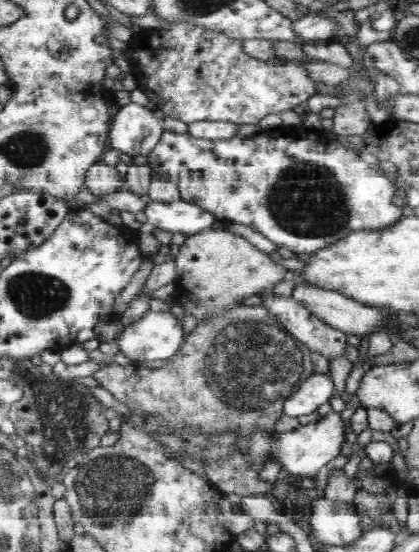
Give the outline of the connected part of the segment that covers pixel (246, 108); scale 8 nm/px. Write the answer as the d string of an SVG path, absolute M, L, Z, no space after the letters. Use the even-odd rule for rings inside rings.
M183 21L183 23L173 23L173 25L161 25L159 29L147 31L147 45L145 43L141 43L137 47L133 45L133 49L135 49L135 67L133 69L135 69L135 73L139 73L138 85L141 85L141 90L145 91L149 101L157 107L157 110L163 111L165 116L181 120L188 125L199 121L230 122L241 126L258 124L267 115L281 114L282 111L293 110L303 101L307 101L315 93L315 85L317 84L308 76L307 70L301 63L282 58L263 61L262 59L251 57L249 53L245 52L242 38L231 38L220 31L207 31L186 21Z

